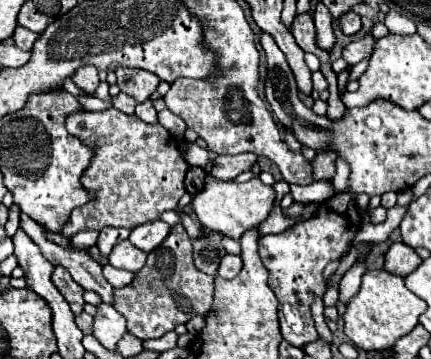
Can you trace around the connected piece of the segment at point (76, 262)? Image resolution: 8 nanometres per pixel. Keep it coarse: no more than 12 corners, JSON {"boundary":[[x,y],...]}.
{"boundary":[[30,216],[20,228],[54,266],[84,290],[112,304],[112,286],[86,250],[64,250],[48,240]]}

